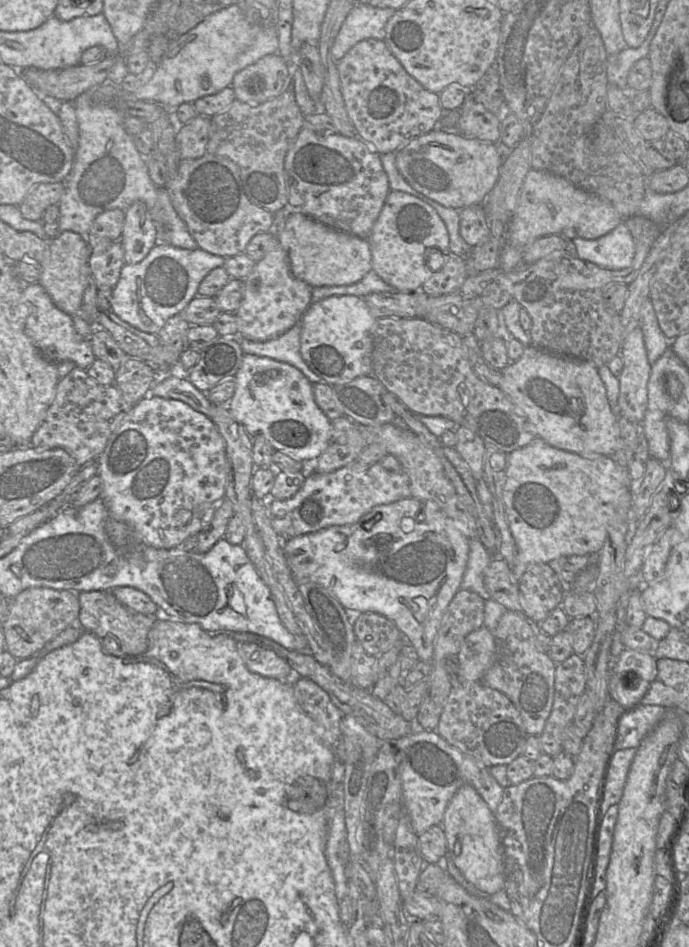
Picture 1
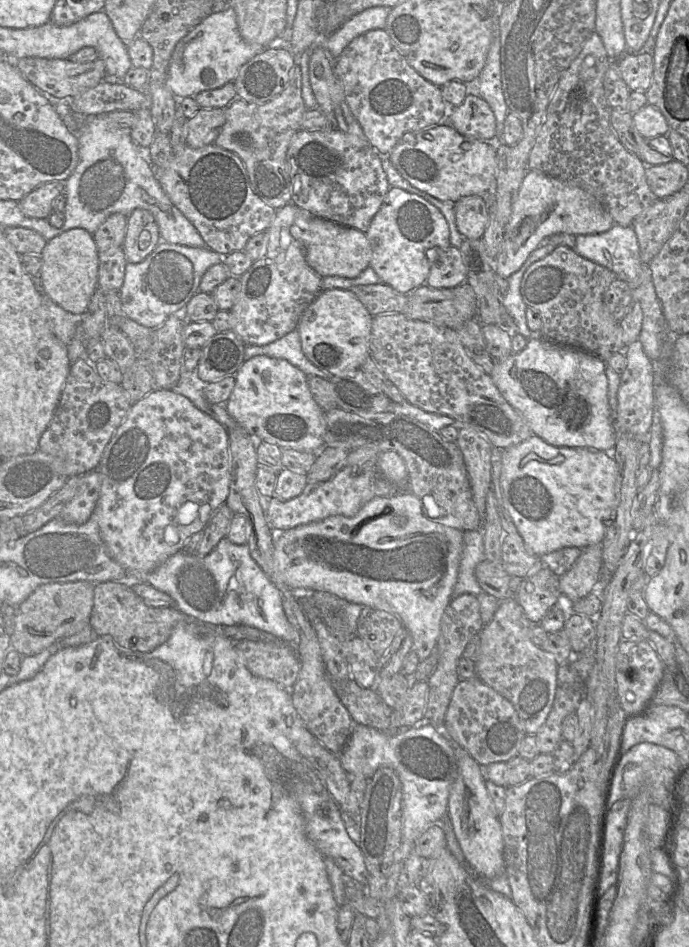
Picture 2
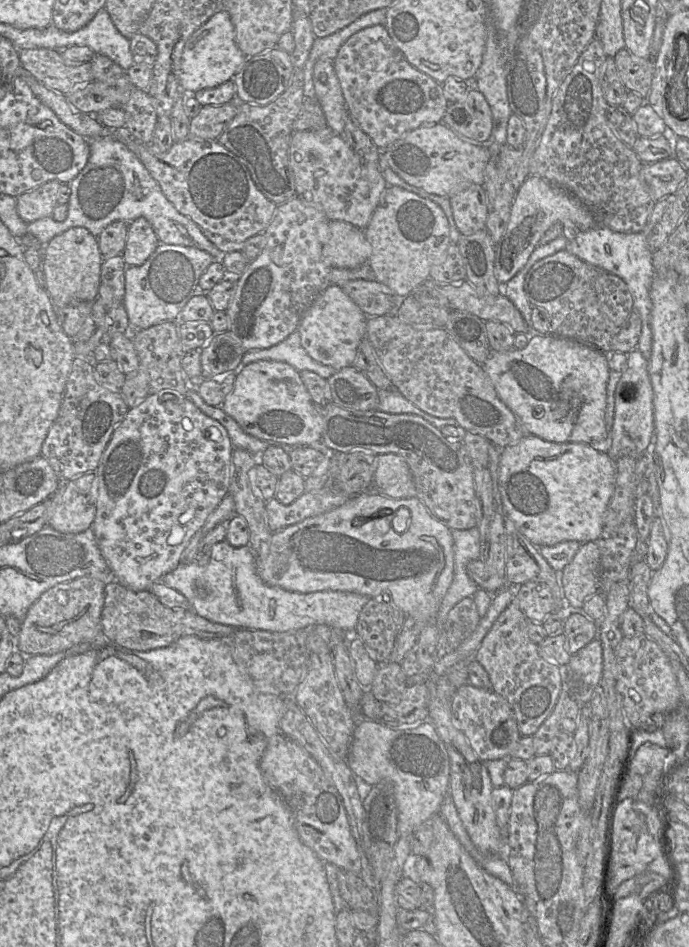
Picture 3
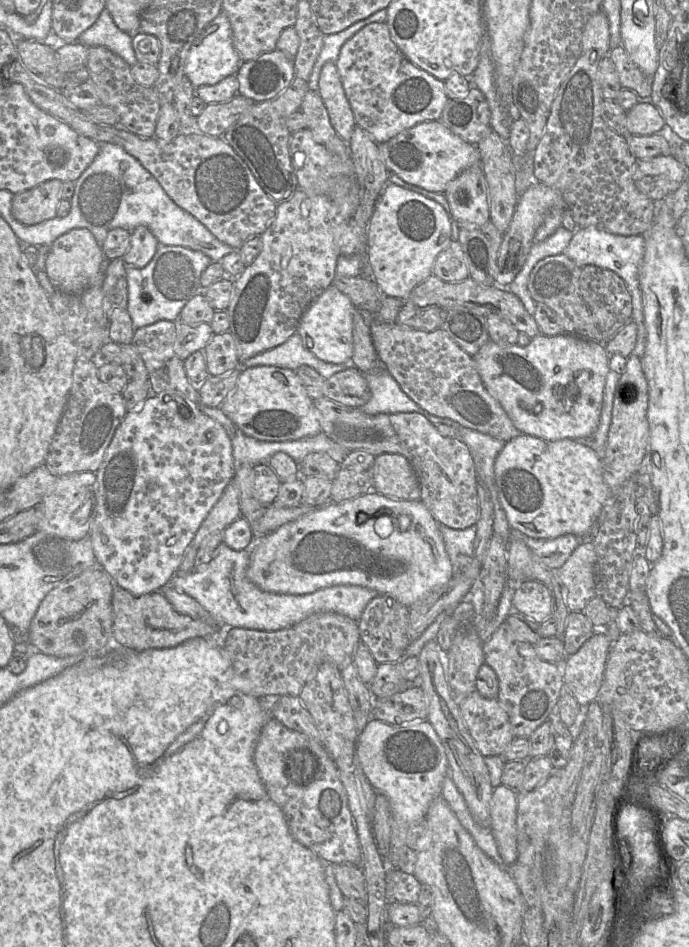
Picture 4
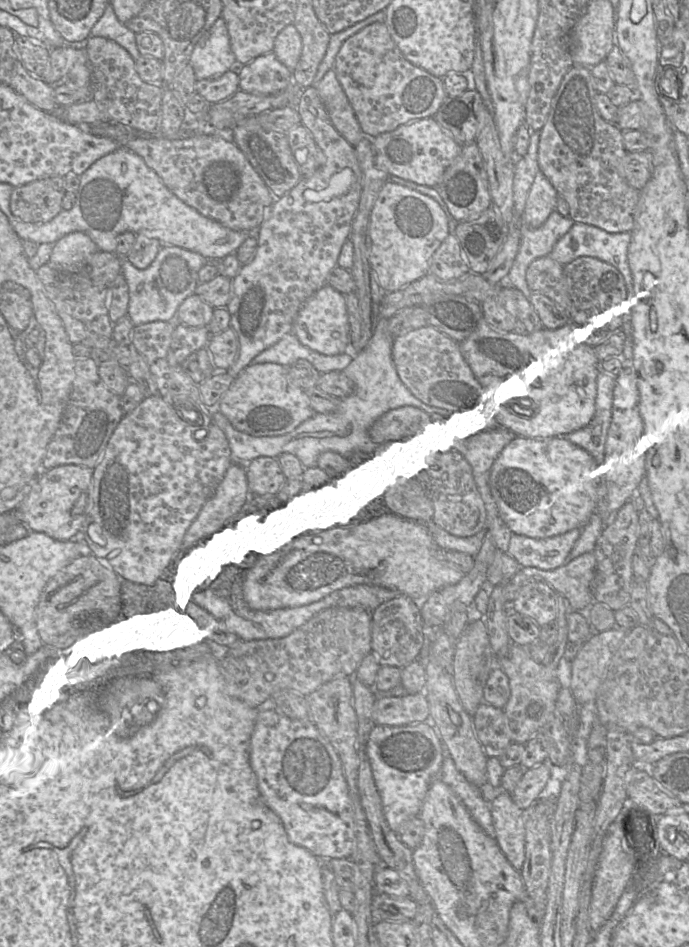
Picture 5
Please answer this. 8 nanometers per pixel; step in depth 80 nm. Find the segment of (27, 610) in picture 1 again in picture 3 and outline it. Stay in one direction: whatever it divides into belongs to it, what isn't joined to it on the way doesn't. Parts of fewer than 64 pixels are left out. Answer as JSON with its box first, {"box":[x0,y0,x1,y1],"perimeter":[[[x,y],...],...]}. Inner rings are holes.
{"box":[15,577,107,656],"perimeter":[[[80,577],[45,591],[21,621],[20,633],[15,640],[16,650],[24,656],[53,655],[79,643],[101,639],[106,584],[107,580]]]}

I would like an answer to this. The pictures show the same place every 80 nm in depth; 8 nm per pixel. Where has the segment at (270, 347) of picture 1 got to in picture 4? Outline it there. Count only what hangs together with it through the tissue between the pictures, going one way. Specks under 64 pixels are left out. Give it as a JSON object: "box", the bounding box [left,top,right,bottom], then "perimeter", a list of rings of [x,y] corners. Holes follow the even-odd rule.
{"box":[235,333,352,380],"perimeter":[[[295,333],[281,345],[248,358],[235,369],[240,369],[241,372],[255,366],[277,366],[295,371],[302,365],[310,366],[325,380],[352,366],[351,363],[333,364],[318,359],[303,347],[300,335]]]}

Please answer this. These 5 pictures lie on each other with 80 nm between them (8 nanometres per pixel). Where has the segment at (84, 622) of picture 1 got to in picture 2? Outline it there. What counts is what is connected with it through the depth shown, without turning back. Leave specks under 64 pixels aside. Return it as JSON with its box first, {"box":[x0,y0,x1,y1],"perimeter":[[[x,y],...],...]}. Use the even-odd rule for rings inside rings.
{"box":[89,581,203,652],"perimeter":[[[123,581],[95,584],[94,603],[89,619],[97,636],[108,635],[121,647],[133,652],[150,652],[165,643],[178,625],[203,623],[175,607],[151,607]]]}

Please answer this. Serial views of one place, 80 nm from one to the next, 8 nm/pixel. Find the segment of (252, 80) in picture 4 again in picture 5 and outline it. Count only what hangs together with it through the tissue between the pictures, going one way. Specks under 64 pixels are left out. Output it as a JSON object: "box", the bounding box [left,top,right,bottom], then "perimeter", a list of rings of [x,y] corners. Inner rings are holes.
{"box":[239,52,293,95],"perimeter":[[[274,52],[244,65],[239,74],[239,89],[250,94],[272,95],[292,83],[293,71],[283,65]]]}

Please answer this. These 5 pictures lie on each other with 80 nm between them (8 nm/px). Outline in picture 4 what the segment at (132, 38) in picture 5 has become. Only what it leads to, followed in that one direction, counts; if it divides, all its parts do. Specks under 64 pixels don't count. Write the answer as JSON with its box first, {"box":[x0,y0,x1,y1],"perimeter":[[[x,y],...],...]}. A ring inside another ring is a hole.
{"box":[78,8,137,64],"perimeter":[[[104,8],[97,21],[85,30],[78,38],[86,47],[103,46],[120,56],[127,64],[137,63],[132,46],[132,36],[121,31],[114,23],[110,12]]]}

